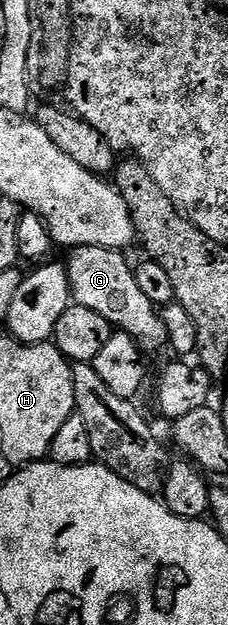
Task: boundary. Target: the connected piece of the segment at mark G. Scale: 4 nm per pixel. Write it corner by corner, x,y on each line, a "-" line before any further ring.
85,246
72,249
68,256
65,267
74,303
101,314
114,329
133,337
144,353
150,354
166,347
167,335
162,317
138,288
134,267
131,262
127,262
122,251

